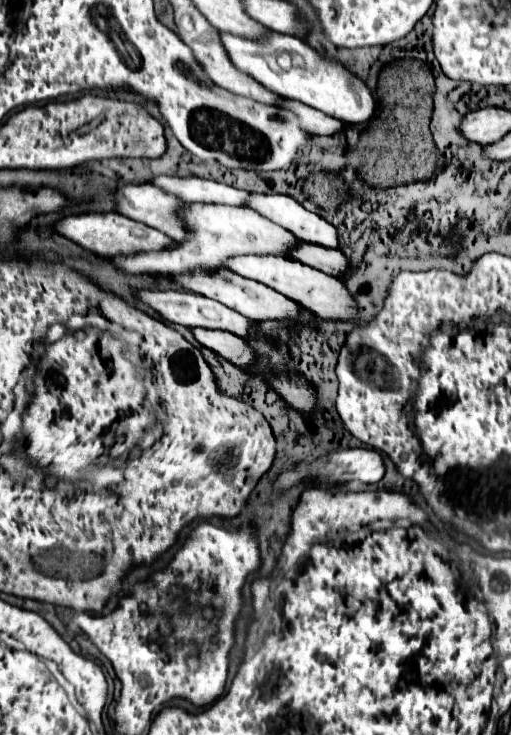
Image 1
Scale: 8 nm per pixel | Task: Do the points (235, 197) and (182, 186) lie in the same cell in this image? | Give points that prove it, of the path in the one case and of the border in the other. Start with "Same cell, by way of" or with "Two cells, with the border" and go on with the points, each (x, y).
Same cell, by way of (209, 193)

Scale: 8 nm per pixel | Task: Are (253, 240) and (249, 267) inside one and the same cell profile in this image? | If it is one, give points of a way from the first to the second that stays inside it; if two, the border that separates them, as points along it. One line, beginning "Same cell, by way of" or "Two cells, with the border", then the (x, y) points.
Two cells, with the border (228, 269), (228, 263), (232, 261), (233, 258), (249, 257), (250, 255), (254, 255), (254, 257), (277, 257), (286, 258), (287, 260), (294, 259)

